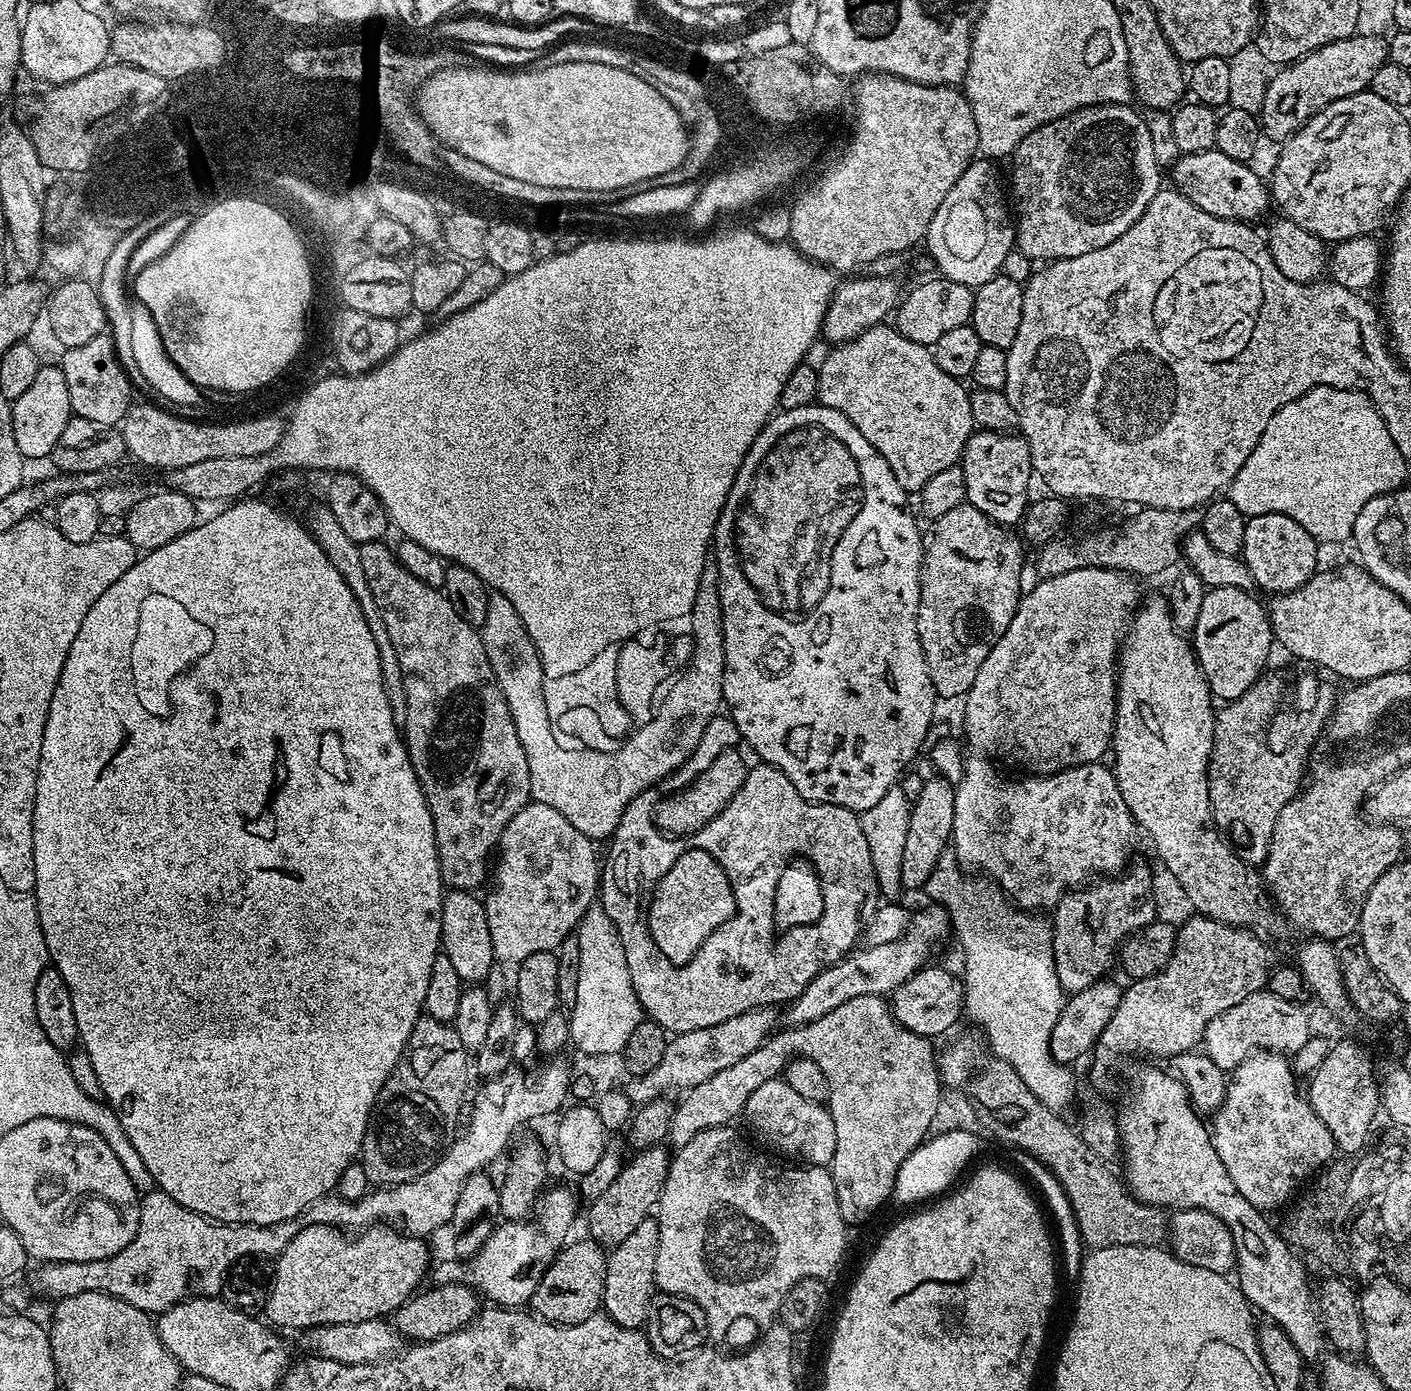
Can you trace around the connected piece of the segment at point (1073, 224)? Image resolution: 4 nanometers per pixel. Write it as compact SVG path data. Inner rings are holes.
M1091 104L1089 108L1079 108L1062 118L1046 122L1030 134L1026 134L1022 142L1018 142L1018 146L1012 151L1010 163L1013 164L1012 196L1016 199L1016 210L1014 206L1015 247L1022 255L1029 256L1032 260L1040 260L1039 262L1078 258L1082 254L1090 254L1090 250L1102 250L1102 246L1110 246L1114 238L1122 238L1122 234L1126 234L1126 230L1130 230L1130 226L1134 226L1138 218L1142 218L1146 206L1150 206L1150 202L1162 187L1162 181L1160 181L1162 165L1156 157L1154 138L1150 138L1147 119L1143 115L1140 117L1128 104Z

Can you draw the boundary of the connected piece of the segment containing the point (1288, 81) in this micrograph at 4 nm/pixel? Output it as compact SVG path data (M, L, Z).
M1354 35L1342 38L1338 42L1330 42L1326 46L1316 48L1301 60L1294 60L1283 65L1280 72L1271 77L1265 90L1263 102L1258 113L1262 132L1277 142L1289 140L1304 123L1321 108L1330 106L1330 102L1338 102L1338 98L1346 98L1350 94L1358 94L1371 89L1374 74L1382 65L1388 63L1388 41L1383 35Z

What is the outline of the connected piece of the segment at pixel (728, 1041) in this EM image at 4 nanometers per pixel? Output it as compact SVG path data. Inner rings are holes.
M775 1007L755 1008L746 1014L738 1014L738 1018L718 1022L718 1026L706 1026L702 1030L673 1035L666 1046L666 1054L662 1054L662 1062L658 1062L654 1070L650 1070L650 1074L633 1076L627 1081L628 1097L632 1099L633 1105L648 1104L668 1094L664 1092L679 1093L693 1088L698 1086L698 1082L706 1082L706 1078L734 1066L734 1062L758 1050L758 1046L762 1046L777 1031L776 1012Z

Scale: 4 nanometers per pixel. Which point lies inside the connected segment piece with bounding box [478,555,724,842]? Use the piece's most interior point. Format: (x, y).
(669, 673)

